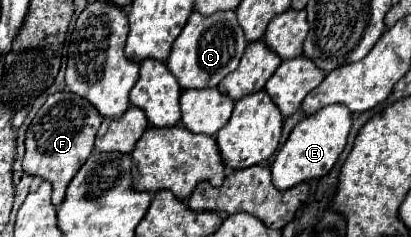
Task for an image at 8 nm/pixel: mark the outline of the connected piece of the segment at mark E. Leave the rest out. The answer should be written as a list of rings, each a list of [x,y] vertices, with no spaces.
[[[331,105],[325,107],[323,111],[317,111],[311,117],[305,117],[299,125],[295,125],[287,143],[281,147],[271,165],[273,185],[279,191],[287,191],[299,183],[327,175],[333,169],[341,151],[345,149],[349,131],[351,131],[351,113],[343,105]]]

